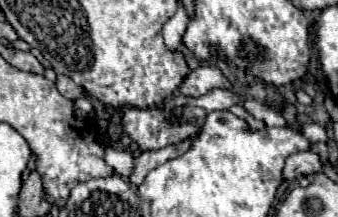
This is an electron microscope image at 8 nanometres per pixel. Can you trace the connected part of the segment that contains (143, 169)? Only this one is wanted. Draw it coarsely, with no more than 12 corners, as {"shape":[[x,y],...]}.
{"shape":[[191,139],[133,157],[129,183],[141,185],[151,169],[183,155]]}

